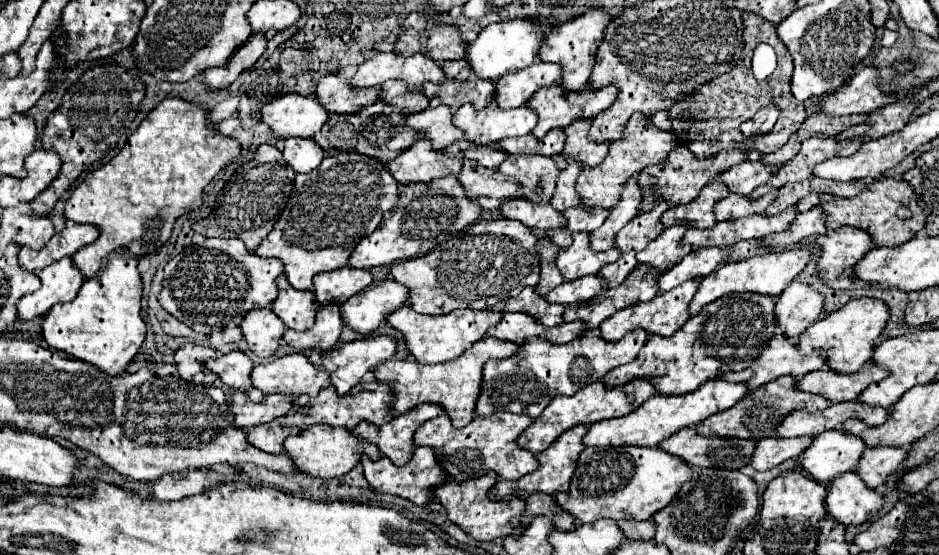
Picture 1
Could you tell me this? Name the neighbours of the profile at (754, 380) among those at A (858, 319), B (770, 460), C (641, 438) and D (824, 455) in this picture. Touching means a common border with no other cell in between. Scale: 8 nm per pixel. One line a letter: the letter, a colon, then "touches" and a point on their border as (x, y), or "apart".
A: touches (810, 354)
B: apart
C: touches (734, 382)
D: apart

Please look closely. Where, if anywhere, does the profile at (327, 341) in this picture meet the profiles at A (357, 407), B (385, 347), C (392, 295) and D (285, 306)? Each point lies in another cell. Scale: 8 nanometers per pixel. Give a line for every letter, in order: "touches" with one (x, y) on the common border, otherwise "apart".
A: apart
B: touches (331, 348)
C: touches (341, 317)
D: touches (306, 328)

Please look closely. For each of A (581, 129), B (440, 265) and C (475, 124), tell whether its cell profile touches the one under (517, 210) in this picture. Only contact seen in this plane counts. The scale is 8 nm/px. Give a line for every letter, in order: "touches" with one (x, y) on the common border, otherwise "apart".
A: apart
B: touches (518, 221)
C: apart

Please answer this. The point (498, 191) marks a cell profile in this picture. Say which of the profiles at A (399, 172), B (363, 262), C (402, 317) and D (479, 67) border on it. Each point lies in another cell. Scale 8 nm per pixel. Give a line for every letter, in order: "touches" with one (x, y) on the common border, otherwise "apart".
A: touches (461, 167)
B: touches (464, 194)
C: apart
D: apart

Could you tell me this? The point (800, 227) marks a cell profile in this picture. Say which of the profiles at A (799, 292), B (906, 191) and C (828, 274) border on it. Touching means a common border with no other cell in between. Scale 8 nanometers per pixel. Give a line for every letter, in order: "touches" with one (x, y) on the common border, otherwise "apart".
A: apart
B: touches (824, 217)
C: touches (814, 235)

